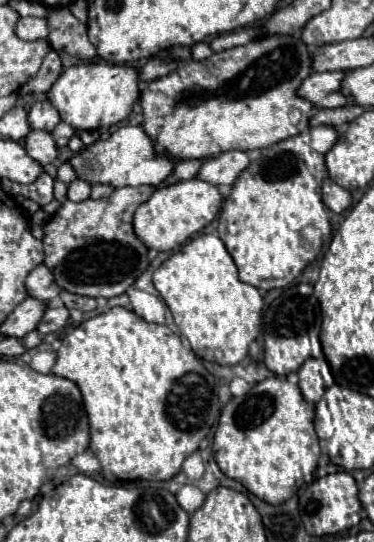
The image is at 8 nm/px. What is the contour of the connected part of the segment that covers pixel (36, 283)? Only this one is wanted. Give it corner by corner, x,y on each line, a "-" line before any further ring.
40,263
40,265
28,275
28,279
26,279
26,289
28,289
28,295
38,297
40,301
46,301
46,303
48,303
50,299
58,297
58,293
60,293
60,287
56,285
52,271
50,271
44,263

